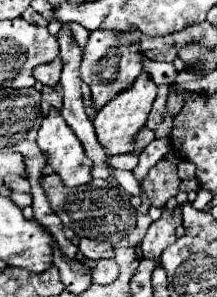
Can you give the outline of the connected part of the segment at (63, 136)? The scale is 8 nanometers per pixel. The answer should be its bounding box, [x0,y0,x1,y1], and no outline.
[37,107,93,187]

